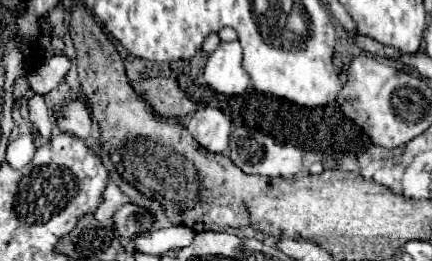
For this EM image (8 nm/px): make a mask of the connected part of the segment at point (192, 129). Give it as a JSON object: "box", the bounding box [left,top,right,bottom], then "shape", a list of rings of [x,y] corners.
{"box":[189,107,231,153],"shape":[[[205,107],[193,113],[189,125],[189,133],[193,139],[211,153],[229,153],[229,133],[231,119],[225,117],[215,107]]]}

